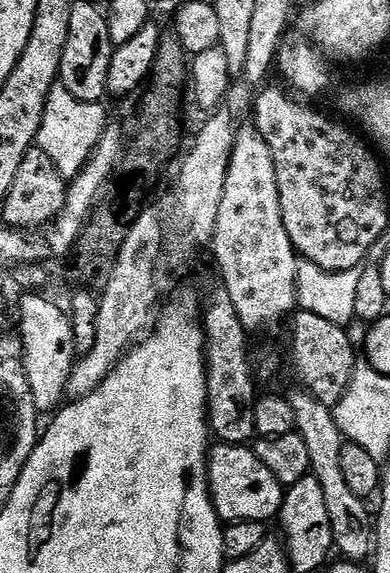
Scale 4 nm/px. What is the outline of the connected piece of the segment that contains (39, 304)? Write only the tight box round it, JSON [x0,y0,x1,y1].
[21,292,78,412]

